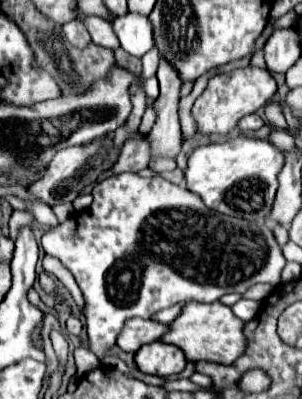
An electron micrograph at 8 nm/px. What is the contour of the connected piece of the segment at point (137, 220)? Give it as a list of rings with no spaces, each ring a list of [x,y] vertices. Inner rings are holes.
[[[122,173],[122,175],[112,175],[112,177],[102,179],[100,183],[94,185],[92,197],[94,197],[94,201],[92,201],[90,209],[80,211],[80,213],[78,211],[72,213],[70,219],[66,219],[58,227],[44,233],[42,235],[42,247],[48,255],[54,255],[62,261],[62,265],[74,275],[78,287],[84,293],[84,299],[86,299],[84,315],[86,315],[86,327],[88,327],[88,345],[90,345],[90,351],[98,357],[98,361],[102,361],[106,357],[106,353],[116,345],[118,331],[122,329],[122,323],[126,319],[132,319],[132,317],[150,319],[152,313],[166,309],[166,307],[172,307],[172,305],[182,303],[182,301],[192,301],[192,299],[194,301],[214,301],[214,299],[220,299],[226,293],[244,293],[246,289],[250,289],[256,283],[270,283],[272,287],[280,285],[280,273],[286,265],[286,259],[284,259],[282,249],[276,243],[272,231],[264,223],[258,225],[256,221],[246,221],[246,219],[222,215],[218,211],[208,211],[208,207],[202,203],[202,199],[198,199],[198,195],[186,191],[184,187],[174,185],[174,183],[170,183],[162,177],[140,177],[138,173]]]

